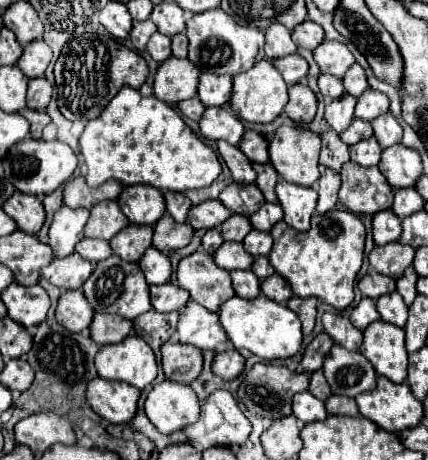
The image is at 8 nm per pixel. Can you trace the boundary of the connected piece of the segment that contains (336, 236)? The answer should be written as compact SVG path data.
M332 209L324 215L314 213L312 227L306 233L296 233L284 221L278 221L270 235L274 237L274 247L268 253L270 265L290 283L294 295L318 297L338 311L352 303L354 279L362 265L366 235L366 227L356 215L340 209Z

